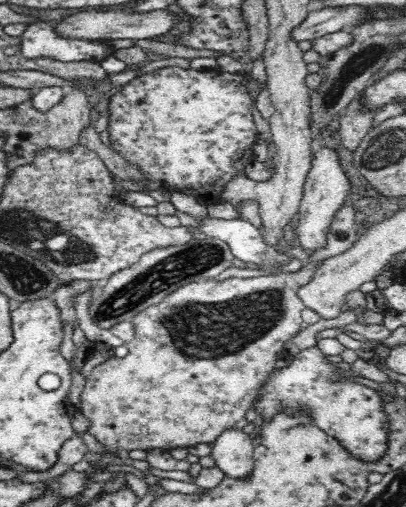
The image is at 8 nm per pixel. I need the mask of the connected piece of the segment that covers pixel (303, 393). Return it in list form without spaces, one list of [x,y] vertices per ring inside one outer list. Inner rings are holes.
[[[317,346],[310,347],[297,353],[286,368],[270,372],[253,401],[256,412],[261,414],[263,421],[269,421],[282,411],[308,413],[316,426],[338,440],[350,455],[368,462],[378,460],[388,448],[388,423],[382,394],[368,386],[346,381],[346,377],[336,373],[339,368],[326,357]]]

